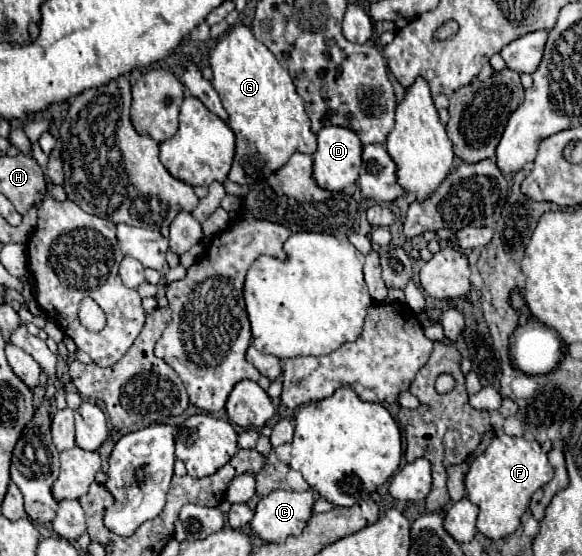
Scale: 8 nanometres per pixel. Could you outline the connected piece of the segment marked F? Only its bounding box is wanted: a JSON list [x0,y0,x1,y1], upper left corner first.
[466,433,554,539]

